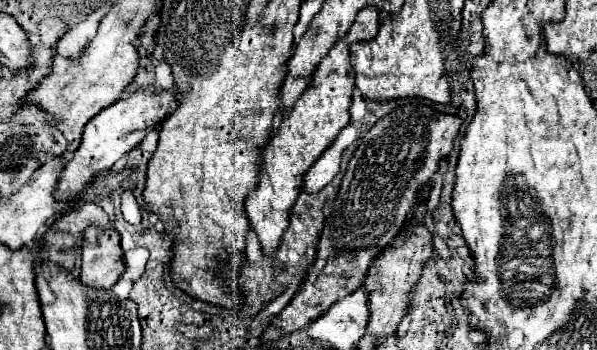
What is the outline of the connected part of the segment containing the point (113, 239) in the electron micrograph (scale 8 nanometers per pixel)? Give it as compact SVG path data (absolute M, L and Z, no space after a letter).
M88 227L88 231L84 231L82 283L96 289L110 289L124 269L126 263L120 249L120 233L116 229L96 231L96 227Z

